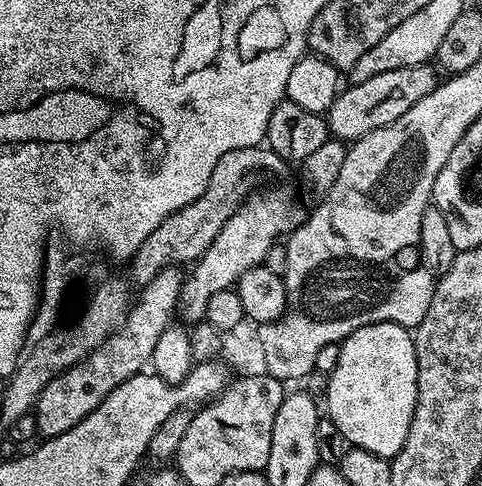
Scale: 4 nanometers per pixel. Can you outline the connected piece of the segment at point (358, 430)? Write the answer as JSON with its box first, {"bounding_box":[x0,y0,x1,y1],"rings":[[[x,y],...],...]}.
{"bounding_box":[323,323,417,460],"rings":[[[372,323],[371,325],[363,325],[363,329],[355,329],[355,333],[351,333],[347,338],[342,339],[341,352],[339,353],[339,361],[335,365],[333,371],[328,372],[329,388],[325,391],[325,403],[323,399],[323,407],[327,410],[327,418],[335,421],[335,429],[339,429],[339,433],[343,433],[345,442],[350,447],[358,447],[367,453],[375,453],[379,457],[392,460],[399,453],[399,449],[403,449],[403,441],[407,441],[407,431],[411,429],[411,417],[415,417],[415,405],[417,404],[417,358],[415,357],[415,345],[413,337],[408,327],[400,327],[397,323]]]}

